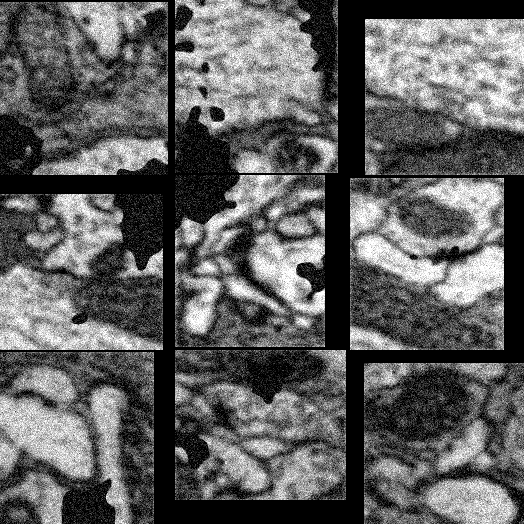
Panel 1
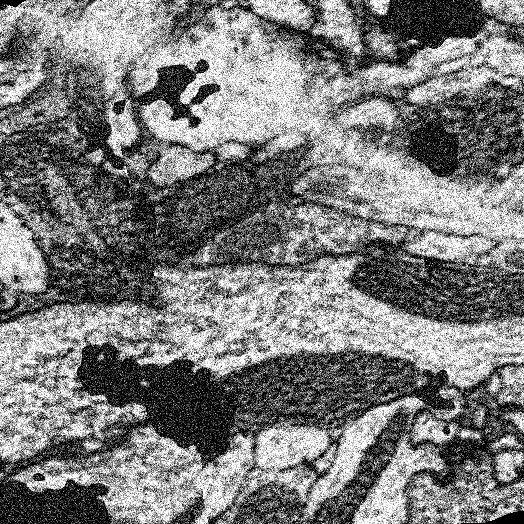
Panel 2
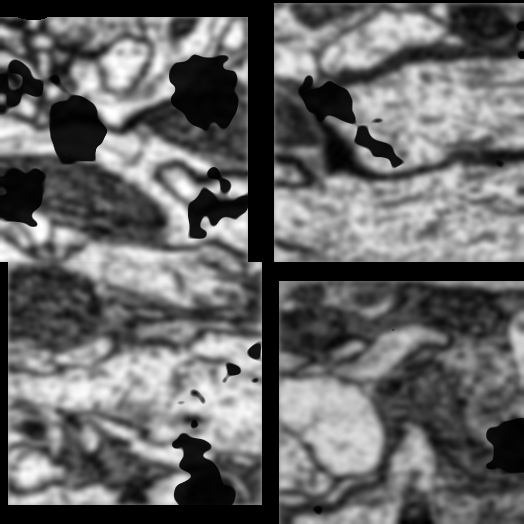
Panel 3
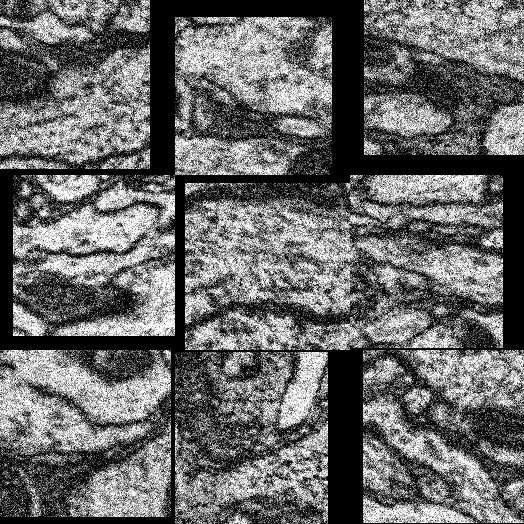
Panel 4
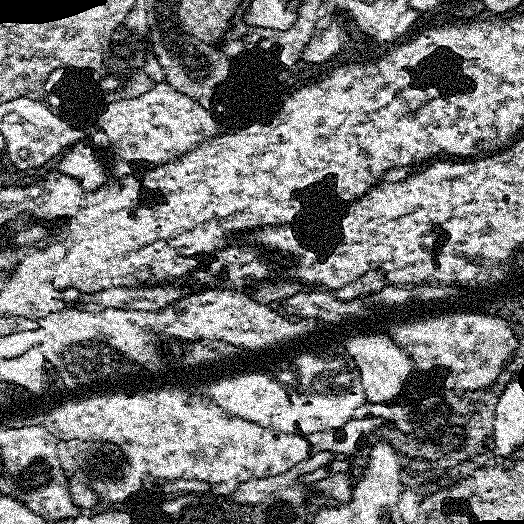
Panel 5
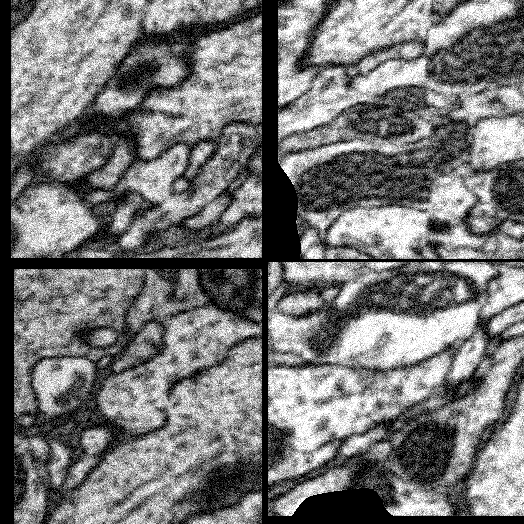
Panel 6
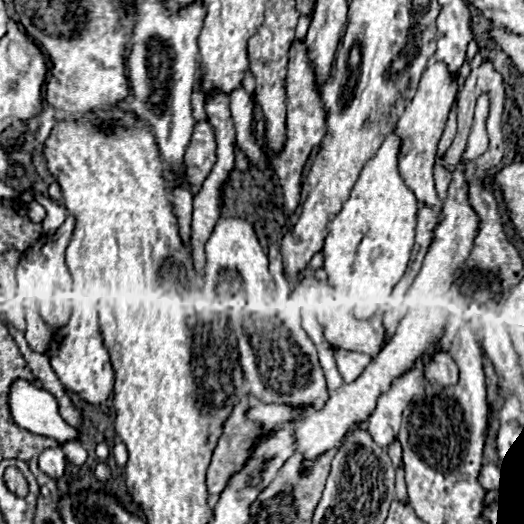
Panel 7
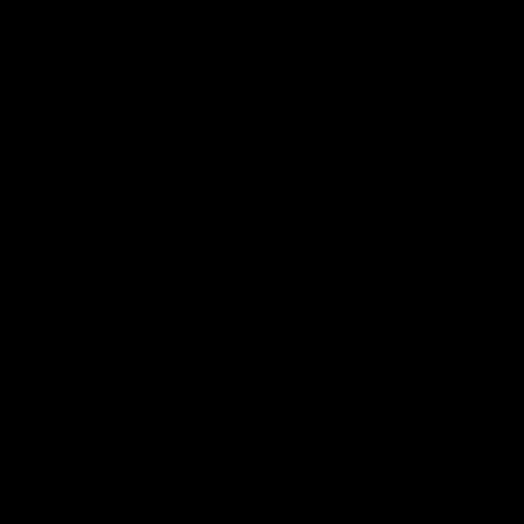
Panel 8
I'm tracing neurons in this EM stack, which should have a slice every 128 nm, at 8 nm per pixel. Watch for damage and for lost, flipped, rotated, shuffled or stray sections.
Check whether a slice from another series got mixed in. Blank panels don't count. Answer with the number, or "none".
none

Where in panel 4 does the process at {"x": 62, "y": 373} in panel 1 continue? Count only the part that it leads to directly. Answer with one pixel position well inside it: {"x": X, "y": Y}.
{"x": 401, "y": 113}

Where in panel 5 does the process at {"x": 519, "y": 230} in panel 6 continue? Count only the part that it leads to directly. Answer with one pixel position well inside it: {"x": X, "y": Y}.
{"x": 84, "y": 498}

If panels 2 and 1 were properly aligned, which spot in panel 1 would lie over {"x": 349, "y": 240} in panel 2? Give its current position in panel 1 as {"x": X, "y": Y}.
{"x": 299, "y": 408}

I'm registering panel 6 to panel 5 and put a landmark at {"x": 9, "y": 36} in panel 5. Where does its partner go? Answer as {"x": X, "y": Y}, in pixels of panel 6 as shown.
{"x": 18, "y": 302}

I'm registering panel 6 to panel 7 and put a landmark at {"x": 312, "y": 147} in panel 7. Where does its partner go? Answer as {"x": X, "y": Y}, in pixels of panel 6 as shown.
{"x": 198, "y": 240}

